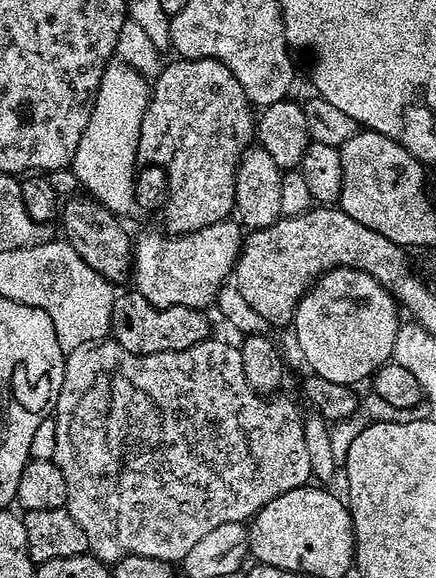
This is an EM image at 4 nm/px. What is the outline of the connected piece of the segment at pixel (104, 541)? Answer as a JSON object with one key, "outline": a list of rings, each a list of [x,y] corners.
{"outline":[[[114,338],[85,342],[77,350],[66,353],[67,365],[65,378],[61,382],[61,394],[55,403],[53,417],[56,422],[55,465],[65,474],[67,483],[66,510],[68,514],[85,530],[85,538],[90,555],[104,562],[114,562],[129,554],[145,554],[145,558],[161,558],[172,562],[182,562],[185,554],[209,530],[225,526],[225,522],[250,521],[255,513],[260,512],[273,498],[285,494],[294,488],[302,488],[312,479],[309,464],[308,447],[305,446],[304,413],[283,394],[276,395],[266,404],[264,397],[249,386],[245,378],[245,366],[241,366],[241,354],[233,343],[208,338],[189,350],[176,352],[158,352],[148,356],[138,356]]]}

